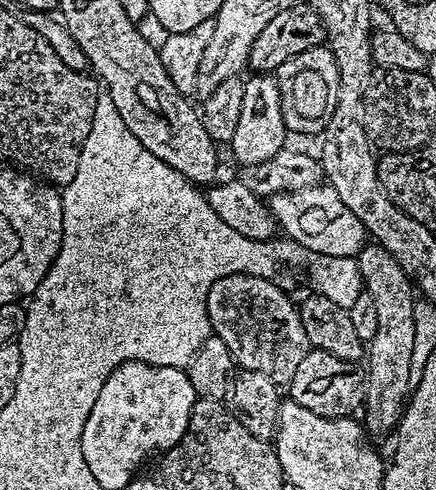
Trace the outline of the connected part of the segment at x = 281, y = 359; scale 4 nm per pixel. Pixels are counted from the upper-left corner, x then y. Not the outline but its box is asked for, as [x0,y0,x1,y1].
[208,275,310,385]

